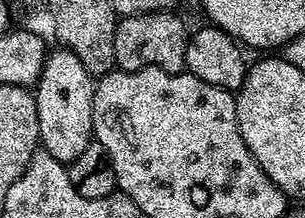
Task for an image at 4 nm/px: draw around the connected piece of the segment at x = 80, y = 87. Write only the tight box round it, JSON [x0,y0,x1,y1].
[33,49,96,165]

